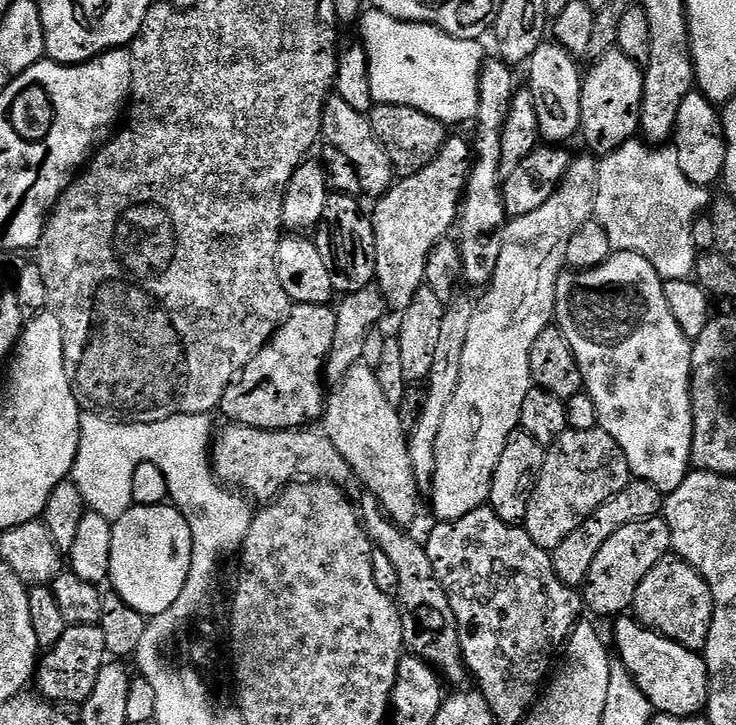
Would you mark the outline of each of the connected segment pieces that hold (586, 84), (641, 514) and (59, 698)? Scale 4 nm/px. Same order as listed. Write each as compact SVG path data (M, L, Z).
M617 47L595 57L593 66L583 77L581 86L582 137L596 154L618 150L640 132L640 103L644 98L644 68Z
M635 478L629 480L625 488L614 494L614 498L602 502L602 506L598 506L594 514L590 514L590 518L586 518L586 522L578 526L578 530L570 530L570 534L566 534L566 538L562 538L562 542L551 549L552 565L560 581L574 589L579 589L590 574L590 566L594 563L598 550L602 550L606 538L610 538L610 534L618 534L622 526L661 515L665 499L666 496L658 490L658 486Z
M74 624L68 627L58 638L54 647L47 649L39 661L34 684L39 695L49 702L83 702L90 698L94 684L98 681L99 671L109 655L103 630L95 624Z

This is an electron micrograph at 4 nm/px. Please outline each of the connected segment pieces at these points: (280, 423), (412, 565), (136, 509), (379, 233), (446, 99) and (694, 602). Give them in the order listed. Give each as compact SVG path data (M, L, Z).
M295 305L280 329L232 381L219 411L225 412L231 423L245 424L261 432L285 432L288 428L303 428L309 422L319 421L326 403L326 384L322 377L334 346L335 329L335 307Z
M368 494L365 497L364 501L359 501L358 511L368 537L379 552L394 562L394 568L398 570L398 590L394 599L396 607L400 609L405 649L432 665L445 681L462 679L466 676L466 665L458 622L450 606L450 598L446 598L446 590L442 582L438 582L438 574L434 574L434 562L430 562L427 547L421 541L419 544L414 537L407 536L404 533L407 531L384 513L375 496Z
M171 503L129 506L112 524L110 572L120 576L114 592L147 618L165 613L178 598L192 561L192 535L186 518Z
M456 134L449 135L444 141L442 150L427 164L416 172L407 173L404 180L397 179L392 187L375 201L376 209L370 212L374 238L376 239L376 279L374 283L382 290L384 301L389 309L396 314L402 314L410 302L414 302L414 294L425 287L424 275L426 274L426 258L430 258L430 250L438 246L440 240L453 231L458 220L458 213L462 203L465 188L468 186L468 175L472 172L474 163L474 148L462 137Z
M368 10L358 21L359 39L368 56L370 94L376 104L410 106L443 121L446 126L475 121L480 105L480 71L486 59L480 40L460 40L432 24L409 24L393 20L384 12Z
M675 554L663 556L656 563L654 570L642 578L642 586L638 586L638 594L632 603L635 619L645 628L653 628L660 635L686 646L691 652L700 652L708 641L714 602L712 591L707 582Z

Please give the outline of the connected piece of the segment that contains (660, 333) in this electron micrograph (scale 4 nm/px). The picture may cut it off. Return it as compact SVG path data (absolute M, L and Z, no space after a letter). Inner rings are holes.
M613 251L608 259L593 268L561 271L554 320L566 342L570 342L570 350L574 350L574 358L582 370L586 397L589 396L569 405L569 427L578 430L597 427L595 406L600 400L604 400L604 408L624 408L624 400L628 400L628 408L644 404L644 408L652 408L652 412L664 412L664 400L668 400L668 392L672 392L672 388L668 388L668 376L680 380L680 376L676 376L676 364L680 364L680 368L692 368L693 345L671 312L664 284L656 267L638 252Z

